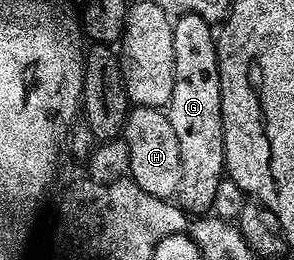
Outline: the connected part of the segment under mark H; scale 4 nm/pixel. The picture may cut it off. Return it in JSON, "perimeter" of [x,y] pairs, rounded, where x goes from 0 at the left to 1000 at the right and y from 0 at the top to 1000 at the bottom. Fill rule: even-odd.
{"perimeter":[[[469,404],[442,415],[425,458],[418,538],[439,569],[435,677],[500,750],[588,765],[616,723],[616,581],[595,488],[575,469],[571,431]]]}

